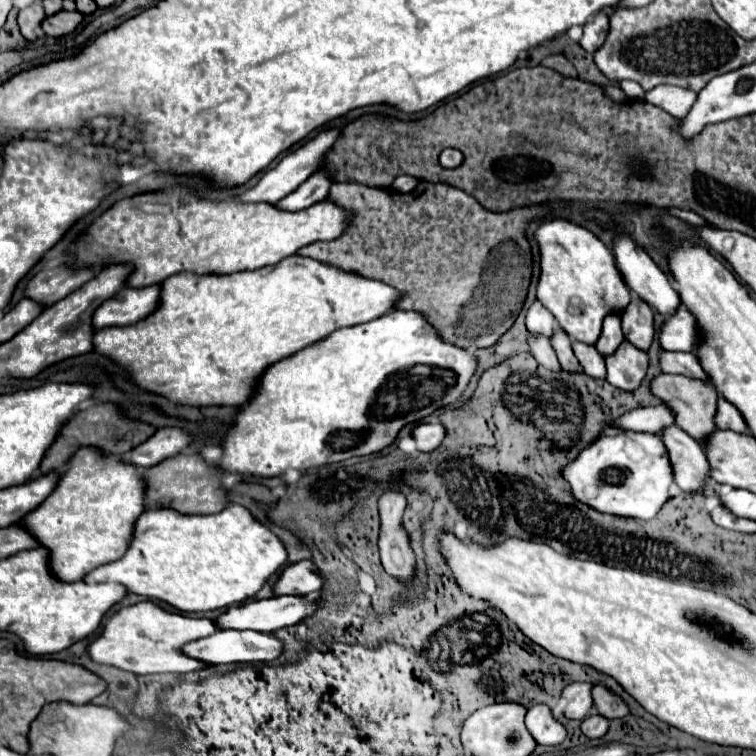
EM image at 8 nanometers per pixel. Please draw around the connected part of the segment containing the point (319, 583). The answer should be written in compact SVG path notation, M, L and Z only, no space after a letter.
M311 559L287 565L275 583L275 595L309 595L325 585L325 577Z

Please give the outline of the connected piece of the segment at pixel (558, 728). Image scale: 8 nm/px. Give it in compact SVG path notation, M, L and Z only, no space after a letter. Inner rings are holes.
M543 703L539 705L533 705L529 711L527 711L527 717L525 717L525 725L529 729L529 733L533 733L535 741L539 741L539 745L559 745L567 739L567 729L565 725L561 725L551 709Z

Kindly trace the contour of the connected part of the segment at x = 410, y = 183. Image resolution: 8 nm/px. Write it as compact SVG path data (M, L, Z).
M401 175L393 181L391 189L398 193L407 193L407 191L413 191L417 185L417 179L409 175Z

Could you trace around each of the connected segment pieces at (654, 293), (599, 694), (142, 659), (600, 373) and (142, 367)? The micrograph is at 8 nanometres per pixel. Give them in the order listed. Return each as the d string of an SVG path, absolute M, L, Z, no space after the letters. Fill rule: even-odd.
M623 233L623 235L619 235L619 237L615 239L615 247L613 247L613 249L615 249L617 267L619 267L619 271L623 273L623 279L627 281L627 285L629 285L629 289L631 289L633 293L637 293L645 303L649 303L651 307L655 307L655 309L657 309L659 313L663 313L663 315L671 315L671 313L675 313L675 311L679 309L681 297L679 297L677 291L673 291L667 275L655 265L655 261L653 261L643 249L639 249L639 247L629 239L627 233Z
M595 685L593 687L593 701L597 705L599 715L603 715L607 719L629 715L629 705L605 685Z
M141 601L133 607L123 607L117 611L105 625L103 633L87 647L87 653L93 661L119 667L123 671L131 671L135 675L151 675L151 673L189 673L209 663L193 659L183 653L183 645L197 641L201 637L209 637L217 633L217 623L207 617L187 617L183 613L161 607L155 601Z
M575 343L573 351L575 351L575 357L579 359L579 363L583 365L583 371L587 375L591 375L593 379L605 379L607 377L607 373L605 373L605 359L597 353L595 347Z
M291 255L291 257L279 261L277 265L271 265L271 267L261 267L261 269L253 269L253 271L237 271L237 273L229 273L229 275L217 275L217 273L197 275L197 273L191 273L191 271L183 271L183 273L167 277L161 283L161 305L155 313L151 313L151 317L147 317L147 319L143 319L135 325L129 325L129 327L99 329L93 337L93 343L95 343L95 351L111 357L119 365L125 365L129 369L133 381L139 387L143 387L147 391L155 391L159 395L165 395L175 403L183 403L183 405L245 405L253 397L259 377L273 363L277 363L281 359L287 359L287 357L295 355L297 351L329 337L335 329L359 325L359 323L365 323L365 321L373 321L373 319L385 315L385 313L397 309L397 305L403 297L405 297L405 291L399 291L397 287L393 287L393 285L389 285L381 279L369 279L369 277L363 277L359 273L345 273L343 269L339 269L335 265L329 265L329 263L311 259L311 257L301 257L301 255Z

